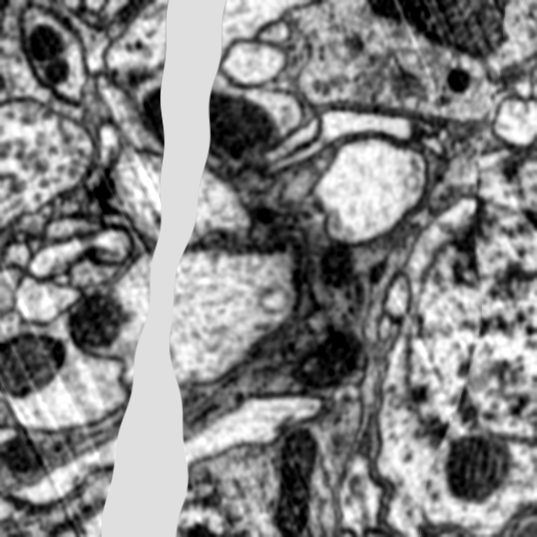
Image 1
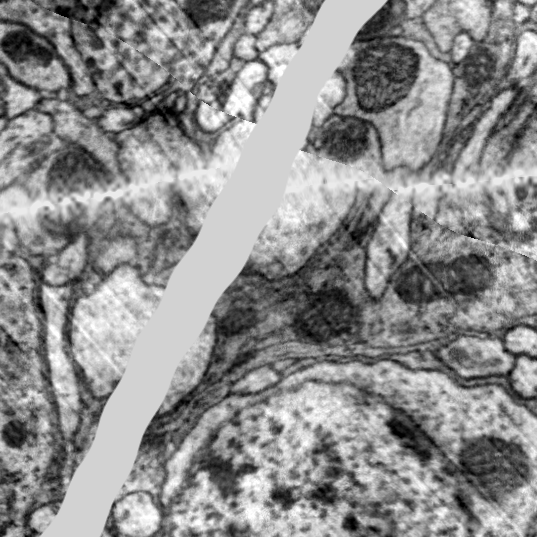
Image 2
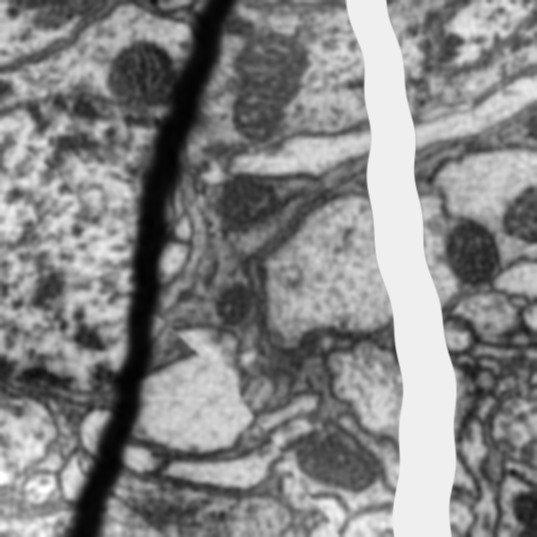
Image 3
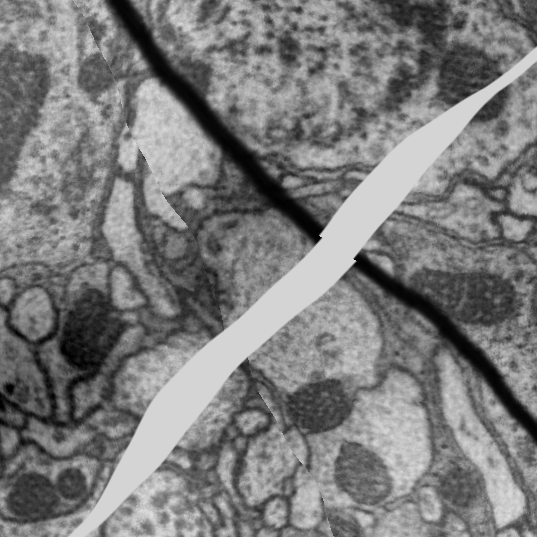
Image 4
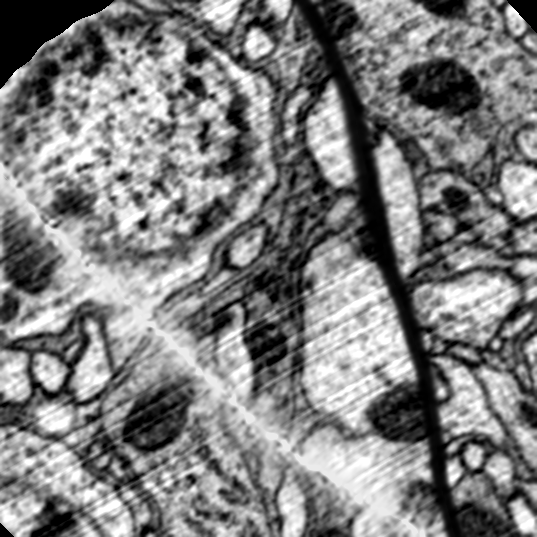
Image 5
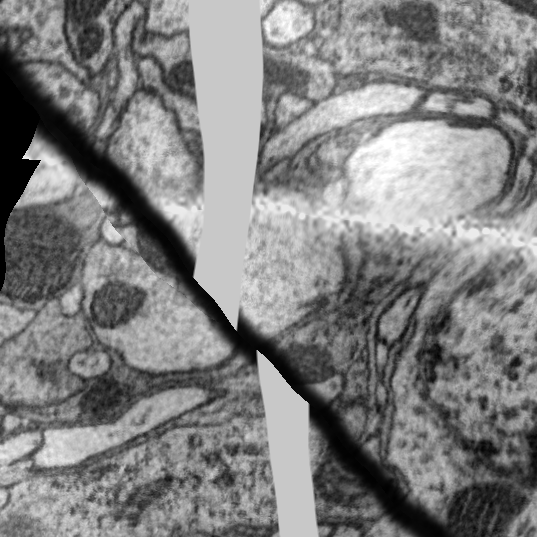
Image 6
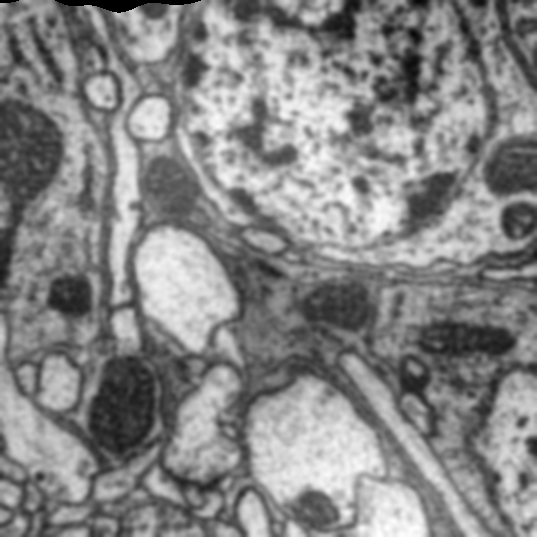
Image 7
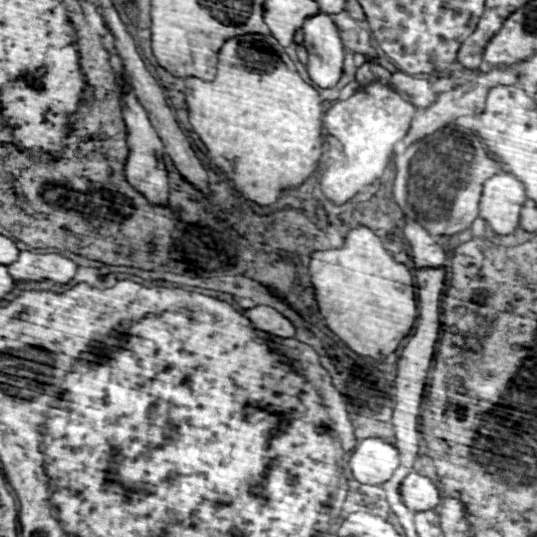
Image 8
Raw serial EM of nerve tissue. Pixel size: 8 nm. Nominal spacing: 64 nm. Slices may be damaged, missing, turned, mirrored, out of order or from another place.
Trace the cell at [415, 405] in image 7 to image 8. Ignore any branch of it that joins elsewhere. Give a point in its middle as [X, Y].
[144, 168]

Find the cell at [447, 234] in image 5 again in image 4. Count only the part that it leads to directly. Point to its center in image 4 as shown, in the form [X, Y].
[125, 298]

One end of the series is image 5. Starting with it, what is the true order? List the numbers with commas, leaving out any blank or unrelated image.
5, 6, 4, 3, 1, 2, 8, 7

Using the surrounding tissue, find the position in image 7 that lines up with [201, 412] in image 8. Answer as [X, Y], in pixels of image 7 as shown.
[330, 144]

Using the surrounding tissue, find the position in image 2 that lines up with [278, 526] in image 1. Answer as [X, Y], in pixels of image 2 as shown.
[485, 255]

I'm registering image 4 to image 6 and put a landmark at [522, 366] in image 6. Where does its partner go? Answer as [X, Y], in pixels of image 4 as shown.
[308, 28]

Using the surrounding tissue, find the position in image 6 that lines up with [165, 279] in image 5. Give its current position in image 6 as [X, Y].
[415, 409]

